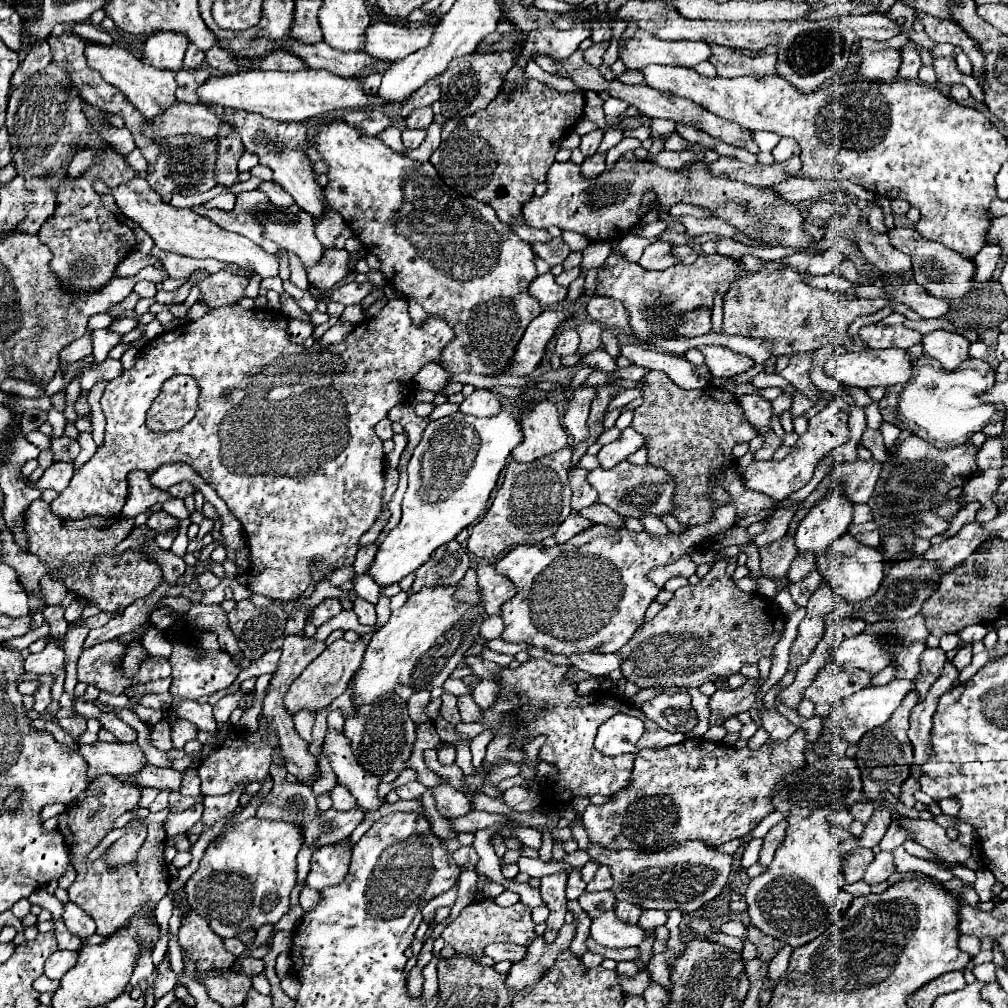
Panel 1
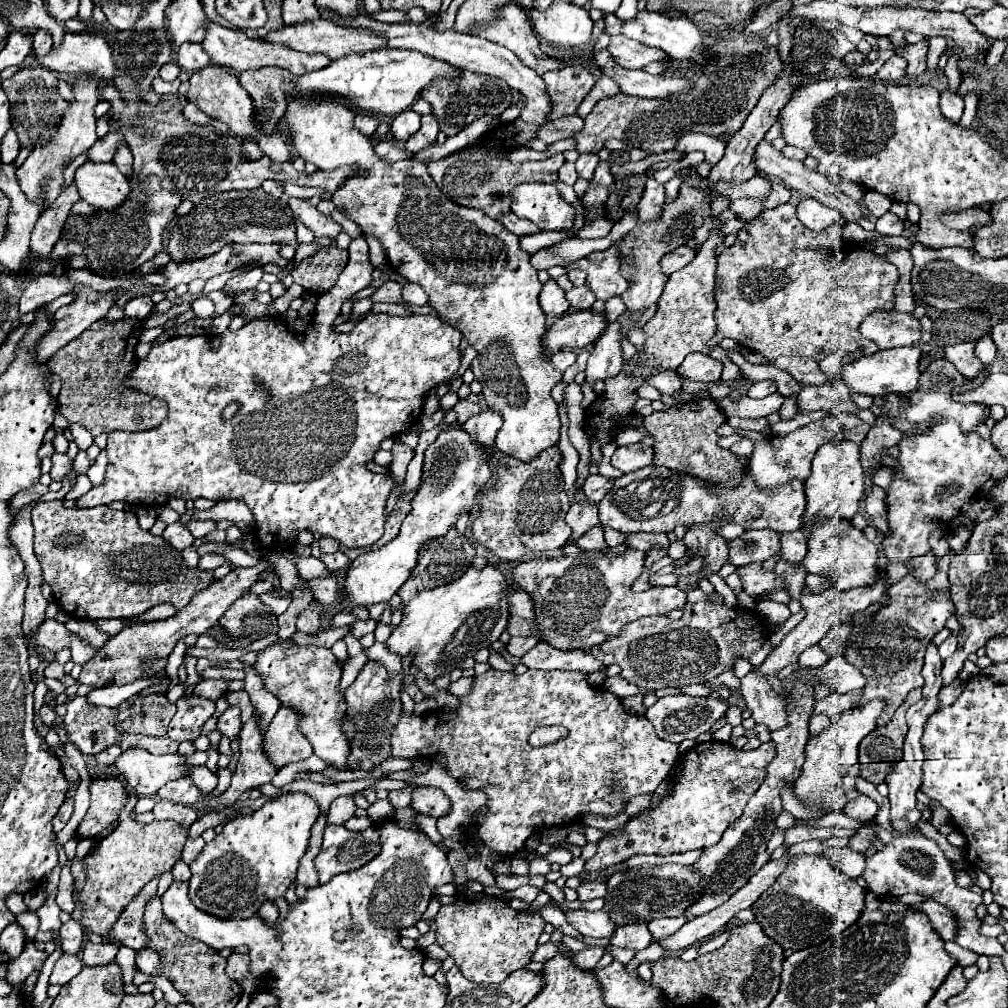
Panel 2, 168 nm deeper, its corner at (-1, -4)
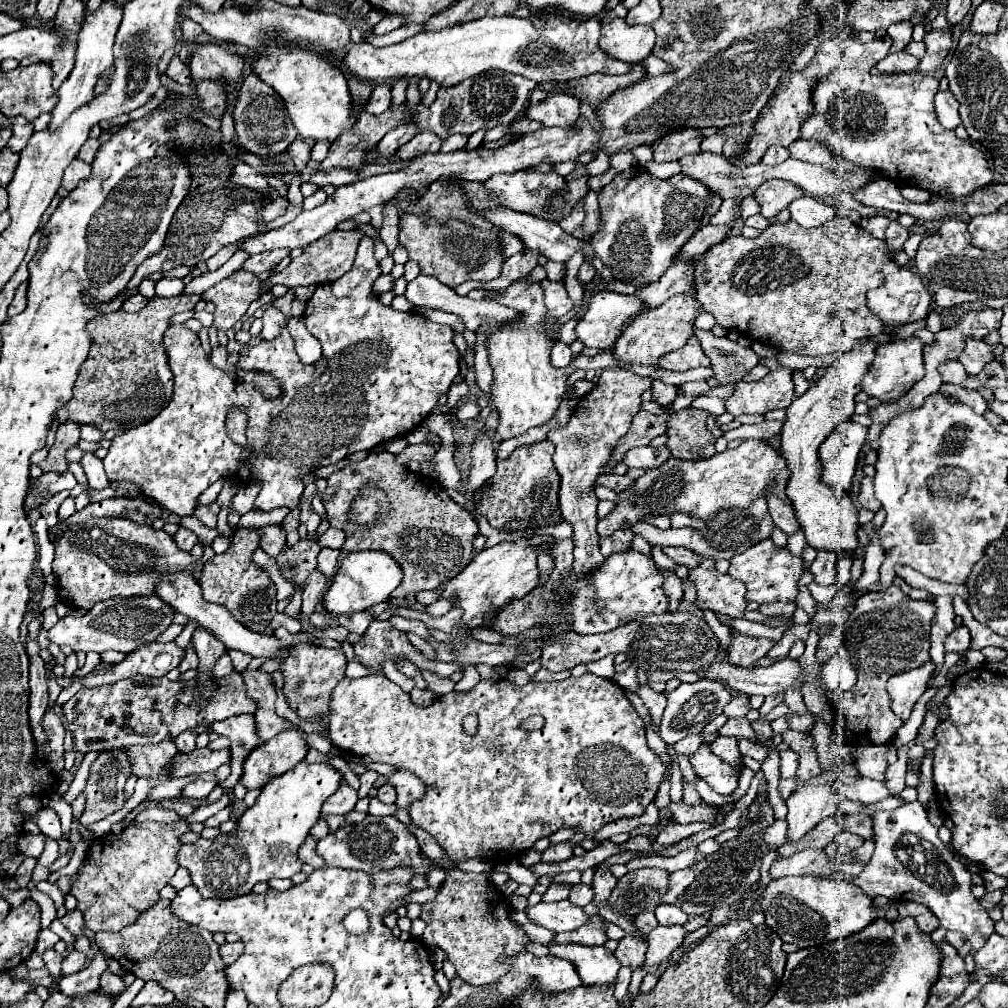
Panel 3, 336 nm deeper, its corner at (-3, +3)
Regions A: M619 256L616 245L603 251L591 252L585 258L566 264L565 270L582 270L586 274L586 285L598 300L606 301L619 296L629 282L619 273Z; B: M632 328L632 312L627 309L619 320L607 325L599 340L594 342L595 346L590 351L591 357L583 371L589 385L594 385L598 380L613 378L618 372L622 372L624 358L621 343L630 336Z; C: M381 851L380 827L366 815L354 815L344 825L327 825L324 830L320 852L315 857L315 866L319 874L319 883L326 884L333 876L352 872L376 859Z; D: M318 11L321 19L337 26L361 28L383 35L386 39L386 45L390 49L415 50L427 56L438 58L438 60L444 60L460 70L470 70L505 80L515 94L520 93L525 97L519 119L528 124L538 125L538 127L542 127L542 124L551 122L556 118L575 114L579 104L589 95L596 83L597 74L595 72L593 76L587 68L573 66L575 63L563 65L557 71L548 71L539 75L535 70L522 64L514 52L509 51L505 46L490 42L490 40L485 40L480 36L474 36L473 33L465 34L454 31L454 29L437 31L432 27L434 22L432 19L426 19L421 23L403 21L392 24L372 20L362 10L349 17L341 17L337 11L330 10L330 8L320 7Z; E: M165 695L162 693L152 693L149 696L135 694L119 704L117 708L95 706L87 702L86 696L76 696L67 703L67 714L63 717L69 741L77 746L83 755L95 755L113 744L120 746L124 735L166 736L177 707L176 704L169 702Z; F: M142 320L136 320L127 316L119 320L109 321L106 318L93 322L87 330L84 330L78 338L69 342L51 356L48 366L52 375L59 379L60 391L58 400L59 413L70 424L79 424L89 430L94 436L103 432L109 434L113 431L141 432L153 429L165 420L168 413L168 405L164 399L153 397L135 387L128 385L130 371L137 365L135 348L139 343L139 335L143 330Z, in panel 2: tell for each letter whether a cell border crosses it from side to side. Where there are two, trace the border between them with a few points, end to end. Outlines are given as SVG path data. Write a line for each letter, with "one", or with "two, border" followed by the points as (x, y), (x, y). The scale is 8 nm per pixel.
A: one
B: one
C: two, border (376, 824), (369, 825), (361, 831), (353, 831), (342, 826)
D: two, border (542, 75), (546, 91), (551, 100), (551, 108), (547, 117), (548, 121)
E: one
F: one

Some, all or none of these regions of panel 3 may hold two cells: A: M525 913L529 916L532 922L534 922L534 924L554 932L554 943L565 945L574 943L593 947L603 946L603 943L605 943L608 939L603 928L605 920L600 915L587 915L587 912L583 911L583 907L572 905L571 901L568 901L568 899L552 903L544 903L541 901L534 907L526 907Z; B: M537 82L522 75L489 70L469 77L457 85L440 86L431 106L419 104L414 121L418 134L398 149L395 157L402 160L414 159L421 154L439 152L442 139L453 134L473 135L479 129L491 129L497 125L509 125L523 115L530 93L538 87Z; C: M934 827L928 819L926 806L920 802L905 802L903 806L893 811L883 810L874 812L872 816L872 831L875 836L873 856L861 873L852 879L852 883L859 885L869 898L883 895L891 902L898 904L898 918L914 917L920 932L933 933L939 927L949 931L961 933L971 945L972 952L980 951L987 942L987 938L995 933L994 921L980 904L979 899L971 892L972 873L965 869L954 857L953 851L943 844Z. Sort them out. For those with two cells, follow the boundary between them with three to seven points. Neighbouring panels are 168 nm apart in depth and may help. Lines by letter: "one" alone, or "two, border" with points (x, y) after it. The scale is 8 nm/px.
A: two, border (590, 916), (586, 924), (555, 934)
B: two, border (418, 132), (423, 128), (428, 128), (441, 140)
C: two, border (896, 902), (900, 899), (907, 899), (924, 904), (934, 914), (940, 925)

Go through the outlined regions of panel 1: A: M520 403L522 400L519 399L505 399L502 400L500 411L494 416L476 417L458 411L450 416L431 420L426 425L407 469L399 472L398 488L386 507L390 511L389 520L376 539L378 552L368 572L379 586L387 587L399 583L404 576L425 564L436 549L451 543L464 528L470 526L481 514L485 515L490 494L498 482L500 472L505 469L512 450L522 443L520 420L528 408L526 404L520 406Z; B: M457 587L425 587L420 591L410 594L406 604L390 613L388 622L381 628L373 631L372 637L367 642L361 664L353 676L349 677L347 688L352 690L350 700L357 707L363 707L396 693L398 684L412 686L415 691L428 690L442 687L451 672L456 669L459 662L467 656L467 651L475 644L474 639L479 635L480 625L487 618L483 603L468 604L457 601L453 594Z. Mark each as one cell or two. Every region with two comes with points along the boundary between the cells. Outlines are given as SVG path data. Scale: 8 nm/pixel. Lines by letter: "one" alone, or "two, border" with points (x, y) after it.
A: two, border (406, 471), (406, 489), (400, 503), (400, 519), (379, 546)
B: one

